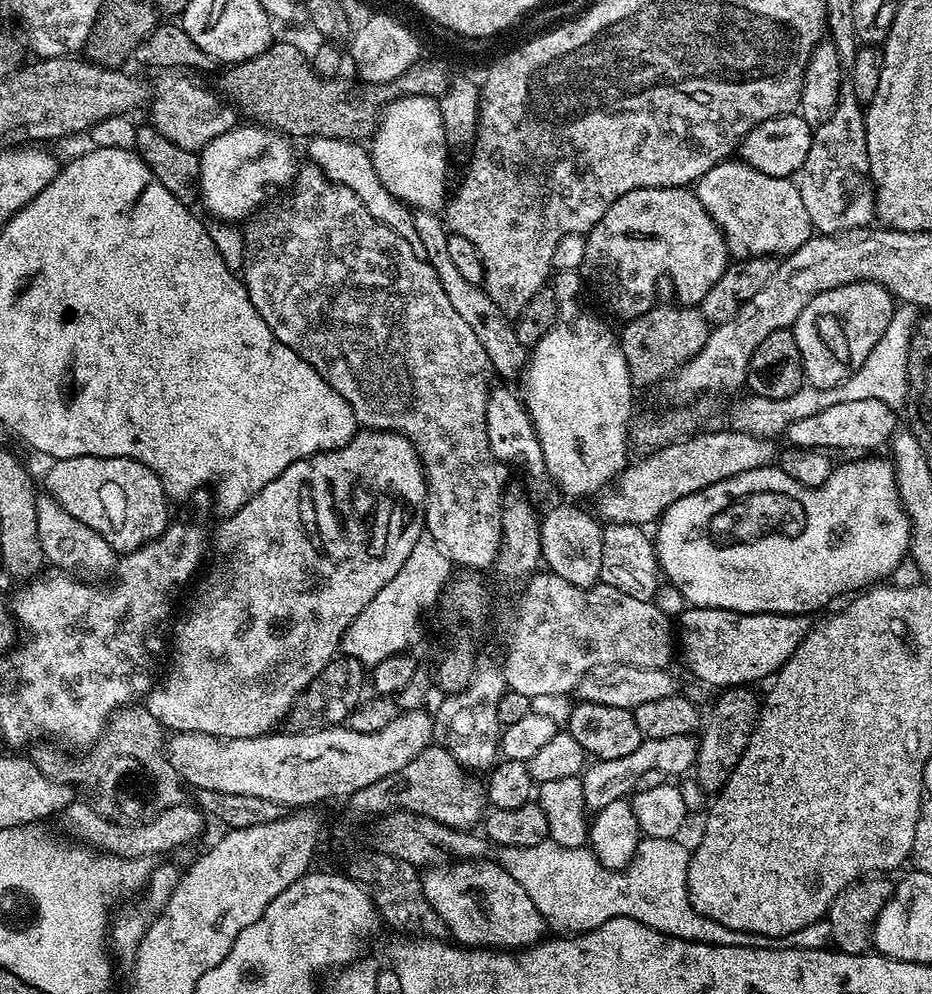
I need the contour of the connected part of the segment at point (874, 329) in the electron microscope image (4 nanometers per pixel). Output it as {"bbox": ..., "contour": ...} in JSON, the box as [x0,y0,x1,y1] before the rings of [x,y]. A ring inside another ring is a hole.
{"bbox":[790,280,894,389],"contour":[[[873,280],[826,290],[798,314],[790,329],[804,367],[804,379],[813,389],[838,386],[862,366],[886,330],[894,309],[894,297]]]}

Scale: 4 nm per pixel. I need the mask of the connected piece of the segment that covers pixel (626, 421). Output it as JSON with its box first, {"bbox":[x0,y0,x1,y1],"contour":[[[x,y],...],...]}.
{"bbox":[522,271,634,498],"contour":[[[579,271],[561,272],[555,277],[555,280],[554,287],[556,289],[556,300],[560,303],[560,314],[556,325],[545,336],[535,341],[534,347],[531,349],[530,359],[523,369],[525,372],[522,399],[524,407],[528,409],[528,416],[532,420],[538,442],[542,446],[542,458],[544,459],[544,470],[547,479],[549,481],[552,479],[558,487],[565,488],[572,496],[589,496],[589,498],[592,498],[601,490],[607,489],[630,463],[628,448],[630,449],[630,421],[634,416],[634,411],[632,412],[632,392],[634,393],[634,385],[632,379],[630,379],[630,370],[626,366],[626,354],[622,354],[622,350],[620,349],[619,335],[615,331],[611,332],[608,329],[607,322],[599,320],[594,313],[583,312],[580,309],[579,302],[576,301],[580,296],[580,284],[582,285],[581,273]]]}

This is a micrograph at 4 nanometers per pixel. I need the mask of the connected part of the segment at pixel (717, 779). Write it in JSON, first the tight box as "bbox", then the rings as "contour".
{"bbox":[694,686,762,794],"contour":[[[748,686],[739,688],[726,688],[719,693],[720,696],[712,704],[712,713],[707,713],[706,723],[696,745],[696,763],[694,765],[696,776],[700,784],[711,794],[719,793],[724,787],[734,766],[742,758],[746,746],[752,737],[752,731],[756,729],[756,722],[760,718],[762,707],[761,697],[752,693],[753,689]]]}

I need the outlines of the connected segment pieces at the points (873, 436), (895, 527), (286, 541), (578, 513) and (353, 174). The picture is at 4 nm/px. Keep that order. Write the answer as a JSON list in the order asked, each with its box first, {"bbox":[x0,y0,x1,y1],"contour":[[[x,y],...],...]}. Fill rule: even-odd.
[{"bbox":[786,398,898,454],"contour":[[[872,398],[863,399],[862,402],[838,402],[834,406],[826,406],[826,410],[818,410],[818,414],[790,422],[786,436],[793,449],[846,448],[852,452],[850,454],[864,454],[869,450],[880,450],[876,448],[889,443],[898,424],[892,412],[889,405]]]},{"bbox":[654,454,912,616],"contour":[[[868,454],[863,458],[852,458],[849,464],[839,464],[837,463],[833,467],[830,478],[826,478],[826,482],[822,486],[817,488],[807,488],[802,486],[798,482],[794,482],[794,478],[790,478],[790,474],[783,472],[778,466],[769,466],[766,468],[759,468],[758,470],[746,470],[746,474],[738,474],[734,478],[726,478],[722,482],[714,482],[714,486],[706,486],[702,490],[698,490],[694,494],[686,494],[682,498],[678,498],[678,502],[674,502],[672,505],[664,511],[663,516],[660,517],[658,523],[655,525],[656,532],[654,531],[654,545],[656,548],[656,560],[660,564],[660,571],[662,573],[663,579],[669,584],[673,584],[678,591],[681,592],[682,598],[689,605],[698,608],[725,608],[726,610],[734,610],[735,612],[765,612],[766,614],[786,614],[787,616],[802,616],[805,614],[813,614],[819,608],[824,608],[828,603],[831,602],[835,596],[840,596],[843,592],[848,592],[847,594],[855,593],[857,590],[867,590],[877,582],[884,582],[889,579],[888,576],[900,563],[905,562],[906,557],[909,555],[909,540],[912,537],[912,529],[909,527],[908,516],[904,512],[904,507],[900,503],[899,490],[896,488],[896,478],[895,470],[893,468],[893,463],[891,459],[884,458],[884,460],[879,460],[879,455]]]},{"bbox":[146,430,428,740],"contour":[[[360,430],[346,446],[335,448],[332,452],[307,456],[286,466],[286,470],[282,470],[282,474],[278,474],[274,482],[266,482],[266,486],[262,486],[262,490],[258,490],[258,494],[254,494],[254,498],[250,498],[250,502],[246,502],[242,510],[223,517],[216,528],[216,536],[214,532],[211,537],[210,563],[199,577],[200,585],[197,586],[184,617],[180,621],[177,619],[171,629],[168,673],[164,677],[161,675],[153,683],[152,690],[146,697],[149,712],[162,728],[169,733],[197,732],[218,736],[222,740],[269,735],[275,729],[272,727],[287,717],[292,703],[300,697],[302,690],[306,690],[317,674],[341,651],[344,631],[350,626],[350,622],[354,622],[354,618],[358,618],[358,614],[362,614],[362,610],[370,606],[374,594],[378,594],[378,590],[382,590],[382,586],[386,586],[386,582],[390,582],[390,578],[394,578],[394,574],[402,570],[402,562],[410,558],[410,550],[414,550],[418,538],[425,531],[423,511],[427,496],[428,482],[424,478],[424,465],[420,463],[416,447],[405,436],[399,436],[396,432]]]},{"bbox":[540,504,603,588],"contour":[[[560,504],[544,512],[540,521],[540,553],[545,567],[559,580],[591,588],[601,576],[603,532],[603,525],[590,512],[576,506]]]},{"bbox":[307,136,417,245],"contour":[[[313,136],[307,141],[307,144],[308,156],[312,159],[309,161],[319,168],[328,179],[339,181],[350,190],[354,190],[354,194],[358,194],[358,198],[362,198],[366,210],[370,210],[374,219],[390,226],[390,230],[394,230],[402,238],[406,238],[406,242],[413,245],[417,243],[416,227],[412,221],[413,213],[407,205],[393,198],[390,190],[386,190],[386,186],[382,186],[382,182],[374,170],[371,151],[363,143],[342,138]]]}]

